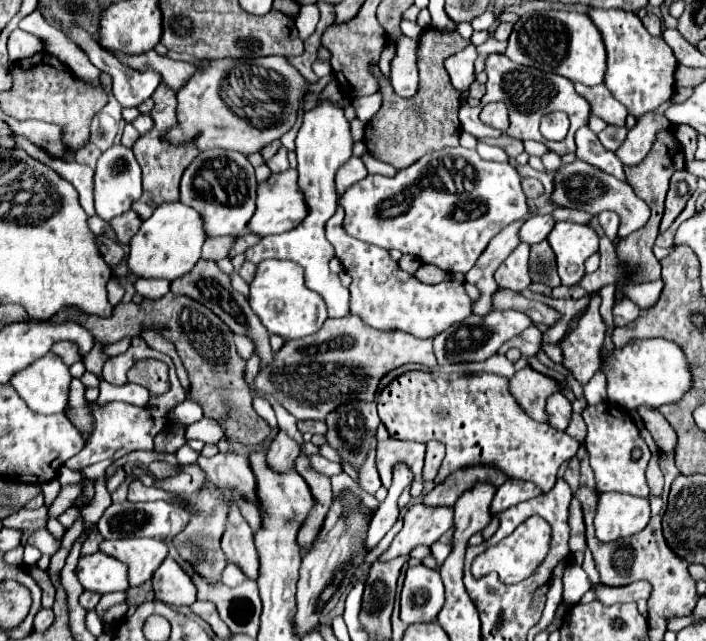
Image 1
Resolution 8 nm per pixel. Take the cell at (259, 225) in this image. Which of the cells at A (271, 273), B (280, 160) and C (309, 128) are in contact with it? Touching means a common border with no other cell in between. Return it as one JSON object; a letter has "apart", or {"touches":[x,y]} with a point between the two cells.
{"A":"apart","B":{"touches":[279,171]},"C":{"touches":[302,201]}}

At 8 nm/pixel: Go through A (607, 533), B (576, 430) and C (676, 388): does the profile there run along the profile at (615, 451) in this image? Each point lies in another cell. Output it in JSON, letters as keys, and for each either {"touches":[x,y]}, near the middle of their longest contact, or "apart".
{"A":{"touches":[624,493]},"B":{"touches":[585,426]},"C":{"touches":[617,406]}}

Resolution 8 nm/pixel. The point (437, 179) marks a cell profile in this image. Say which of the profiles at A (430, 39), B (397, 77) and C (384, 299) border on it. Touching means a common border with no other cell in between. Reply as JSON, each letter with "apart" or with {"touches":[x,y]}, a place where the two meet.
{"A":{"touches":[426,154]},"B":"apart","C":{"touches":[354,236]}}

